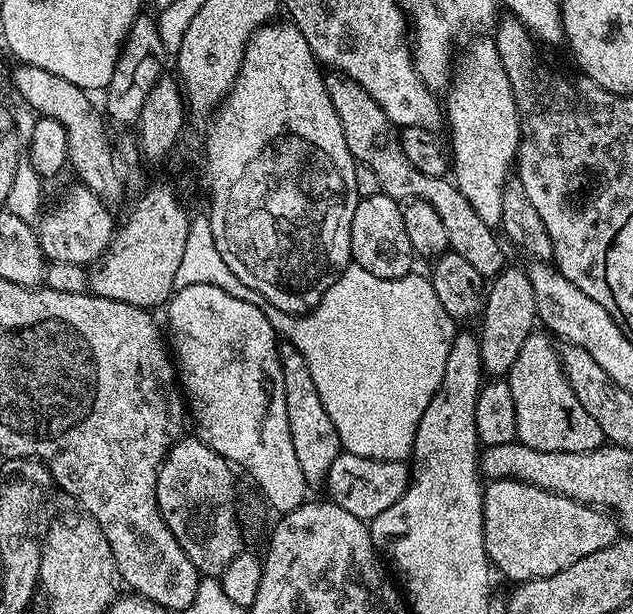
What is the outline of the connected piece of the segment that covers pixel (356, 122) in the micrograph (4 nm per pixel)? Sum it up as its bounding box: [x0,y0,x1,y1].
[325,72,508,279]

